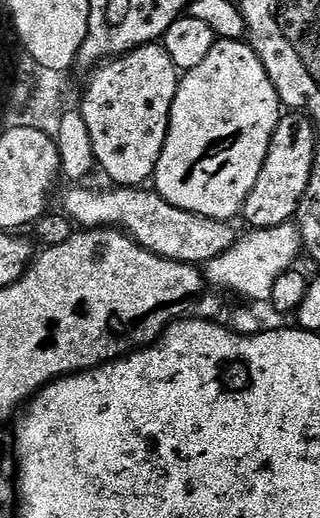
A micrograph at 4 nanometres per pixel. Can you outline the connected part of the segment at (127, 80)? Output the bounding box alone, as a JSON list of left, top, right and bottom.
[78,43,181,187]

